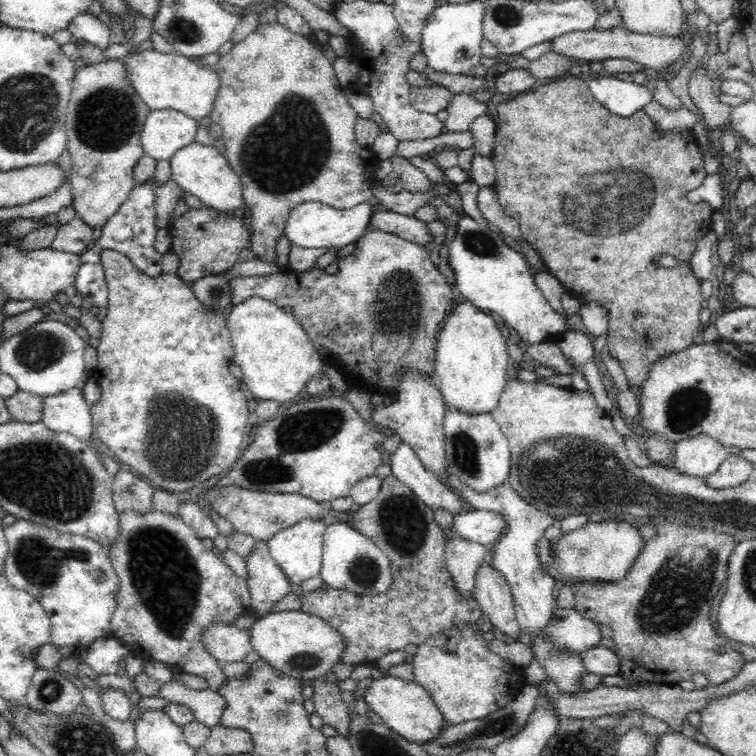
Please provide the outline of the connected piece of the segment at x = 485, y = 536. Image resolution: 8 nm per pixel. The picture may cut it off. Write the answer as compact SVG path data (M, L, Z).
M468 509L454 515L449 536L451 536L451 538L454 538L454 536L459 536L459 538L463 538L464 540L476 542L484 547L488 547L496 543L498 537L507 531L506 527L507 522L505 521L503 514L490 512L489 510L472 511Z

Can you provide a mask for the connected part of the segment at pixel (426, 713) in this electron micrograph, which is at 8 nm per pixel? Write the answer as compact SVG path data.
M388 675L374 679L363 698L368 708L382 718L383 724L410 742L420 744L432 740L446 726L433 699L414 680L406 681Z

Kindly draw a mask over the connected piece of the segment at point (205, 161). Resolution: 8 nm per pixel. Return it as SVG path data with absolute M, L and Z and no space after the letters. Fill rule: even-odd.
M196 141L177 150L170 158L170 177L182 190L199 198L212 209L232 213L244 205L242 183L230 168L225 155L213 145L202 145Z

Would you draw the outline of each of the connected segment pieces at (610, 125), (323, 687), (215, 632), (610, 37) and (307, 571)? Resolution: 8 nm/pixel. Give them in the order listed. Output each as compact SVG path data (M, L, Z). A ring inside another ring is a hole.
M570 74L566 77L556 78L548 84L537 86L529 92L520 94L515 99L500 103L497 106L496 116L498 122L495 144L490 158L495 166L496 178L493 187L499 203L504 212L519 223L523 238L538 252L547 269L546 271L560 281L566 292L577 298L581 304L597 302L609 310L606 350L620 363L629 385L638 391L641 384L646 380L650 367L659 358L677 353L692 345L694 334L703 328L698 319L700 309L706 305L701 295L701 281L694 276L687 262L696 250L698 241L712 230L712 214L715 210L707 202L701 201L693 204L686 197L690 190L694 190L702 184L707 175L704 168L704 158L699 151L693 133L679 132L679 130L678 132L660 132L660 137L652 140L651 133L655 130L655 124L644 112L644 109L637 110L628 118L612 114L591 94L586 80ZM660 254L670 254L670 256L678 259L679 263L671 268L662 267L657 264Z
M314 678L312 688L314 689L313 700L315 713L320 715L323 724L332 726L338 735L348 739L350 732L350 705L346 704L341 697L341 691L335 683L325 678Z
M216 623L215 625L211 624L207 626L201 634L201 643L220 663L240 662L252 648L249 629L238 629L234 625L224 625L224 623Z
M622 26L615 27L614 29L603 29L601 31L590 29L587 31L566 33L550 41L550 51L564 55L564 57L572 60L588 60L589 64L592 61L602 62L607 58L628 59L632 62L637 62L644 69L651 68L657 72L661 68L667 70L676 60L684 58L690 50L692 50L692 46L688 42L678 39L678 37L636 34Z
M302 520L290 528L278 531L267 540L267 548L270 557L284 572L291 584L302 584L308 578L314 578L320 574L323 564L323 536L327 524L321 520Z

